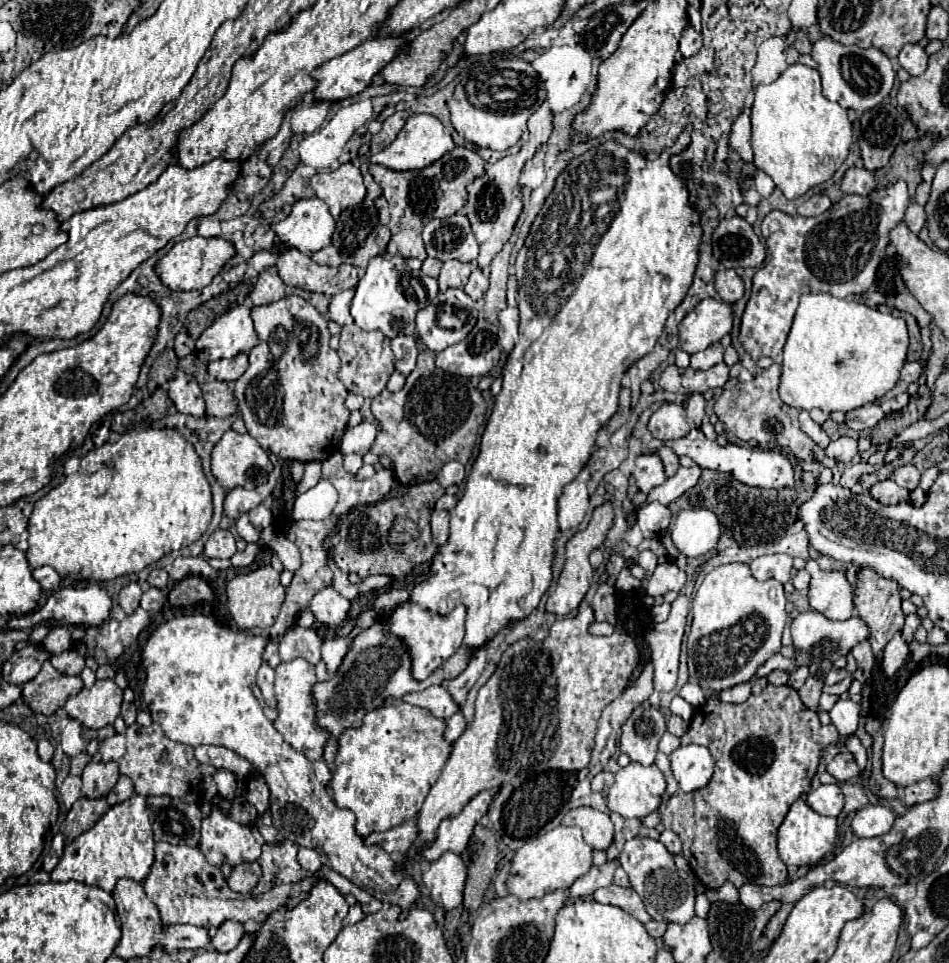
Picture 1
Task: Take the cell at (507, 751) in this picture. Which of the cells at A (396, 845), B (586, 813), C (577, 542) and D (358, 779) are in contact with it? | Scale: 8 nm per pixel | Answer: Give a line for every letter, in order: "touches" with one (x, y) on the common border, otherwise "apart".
A: touches (416, 829)
B: apart
C: touches (566, 616)
D: touches (436, 780)

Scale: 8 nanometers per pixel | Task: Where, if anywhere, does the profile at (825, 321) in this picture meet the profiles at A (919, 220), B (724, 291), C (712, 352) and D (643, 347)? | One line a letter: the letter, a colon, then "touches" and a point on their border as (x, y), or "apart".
A: apart
B: apart
C: apart
D: apart

